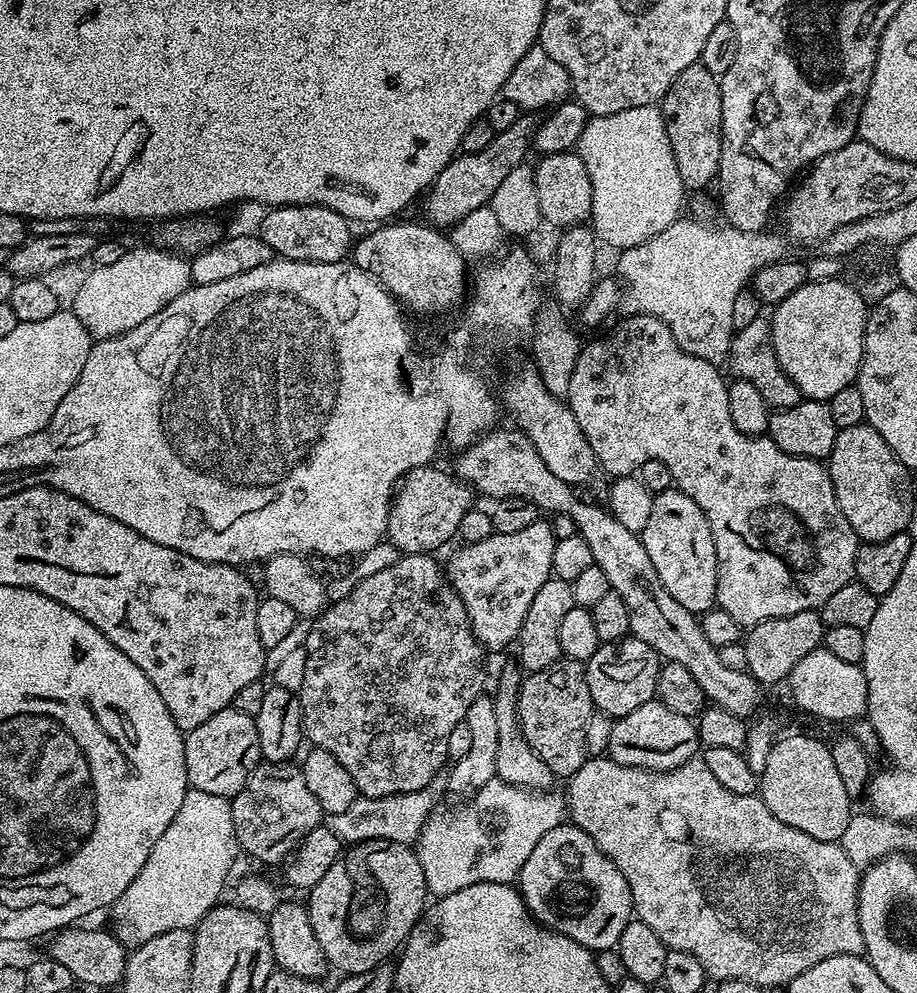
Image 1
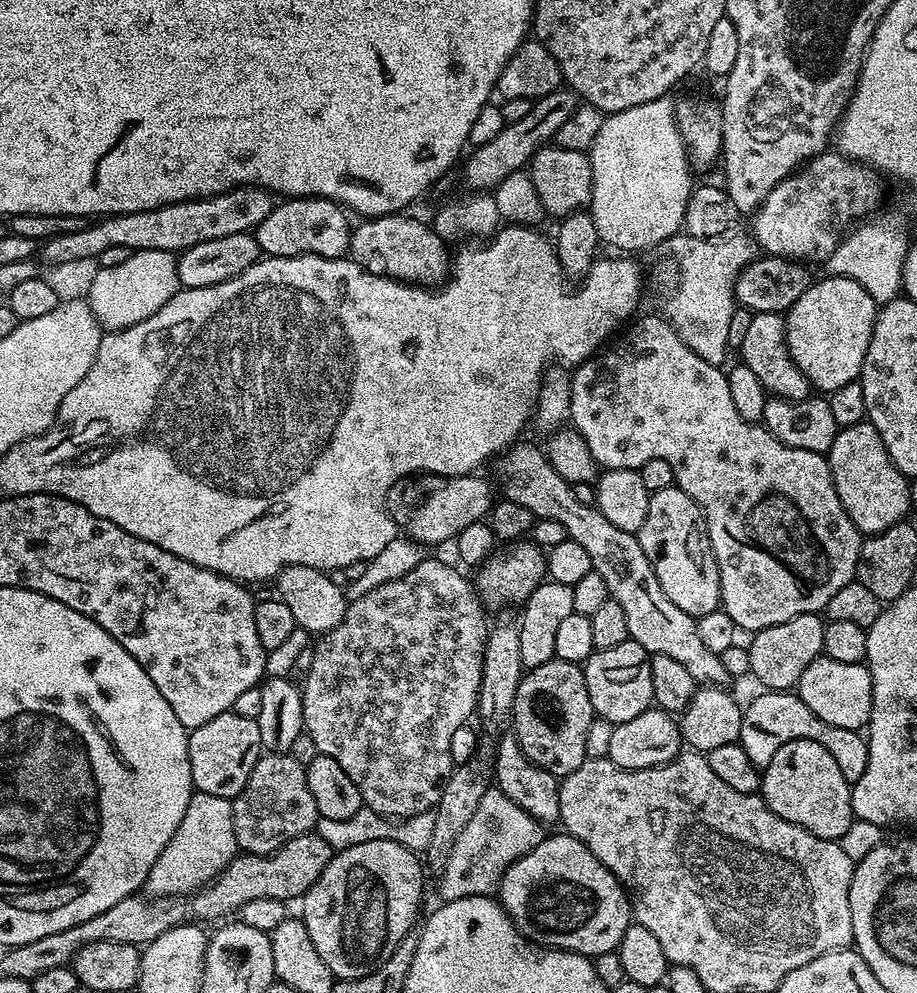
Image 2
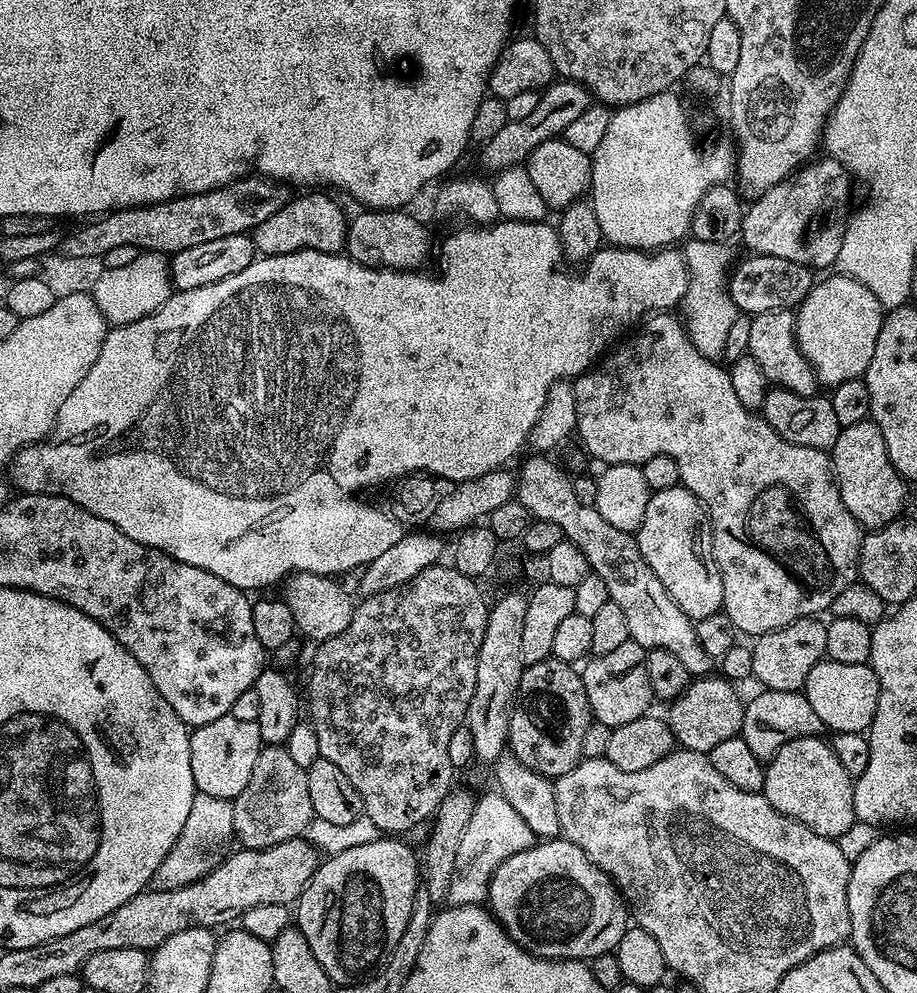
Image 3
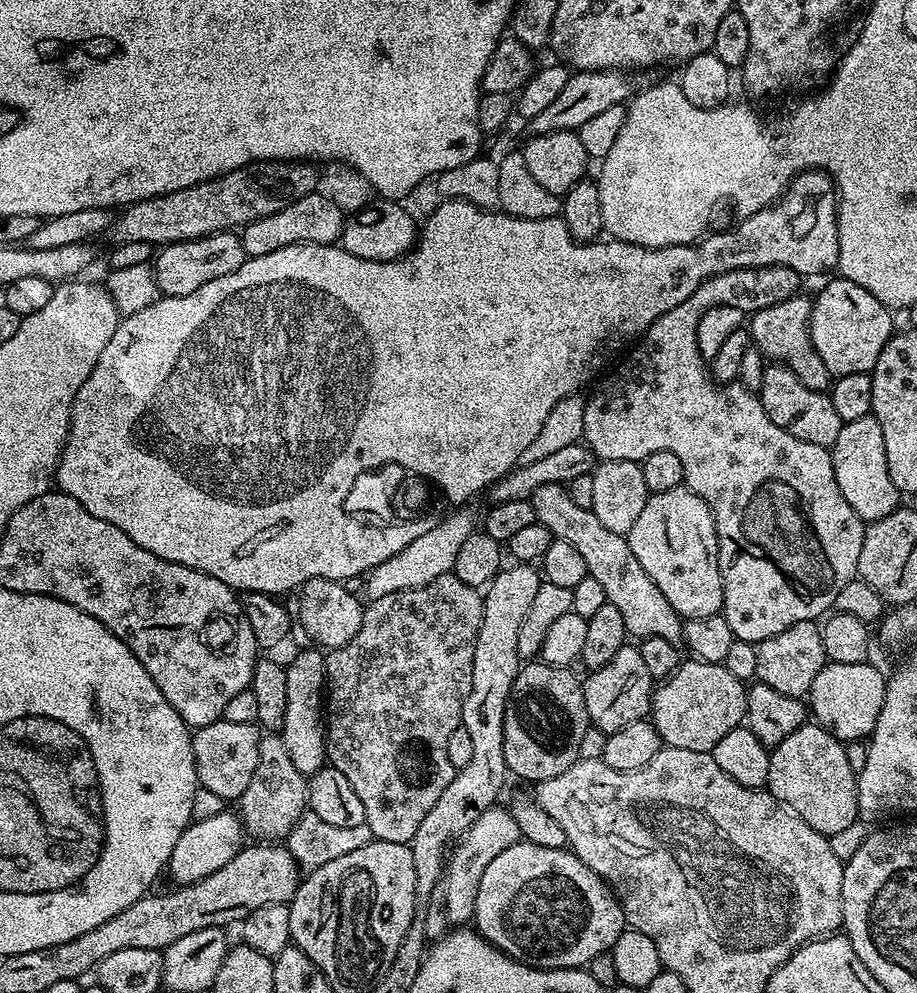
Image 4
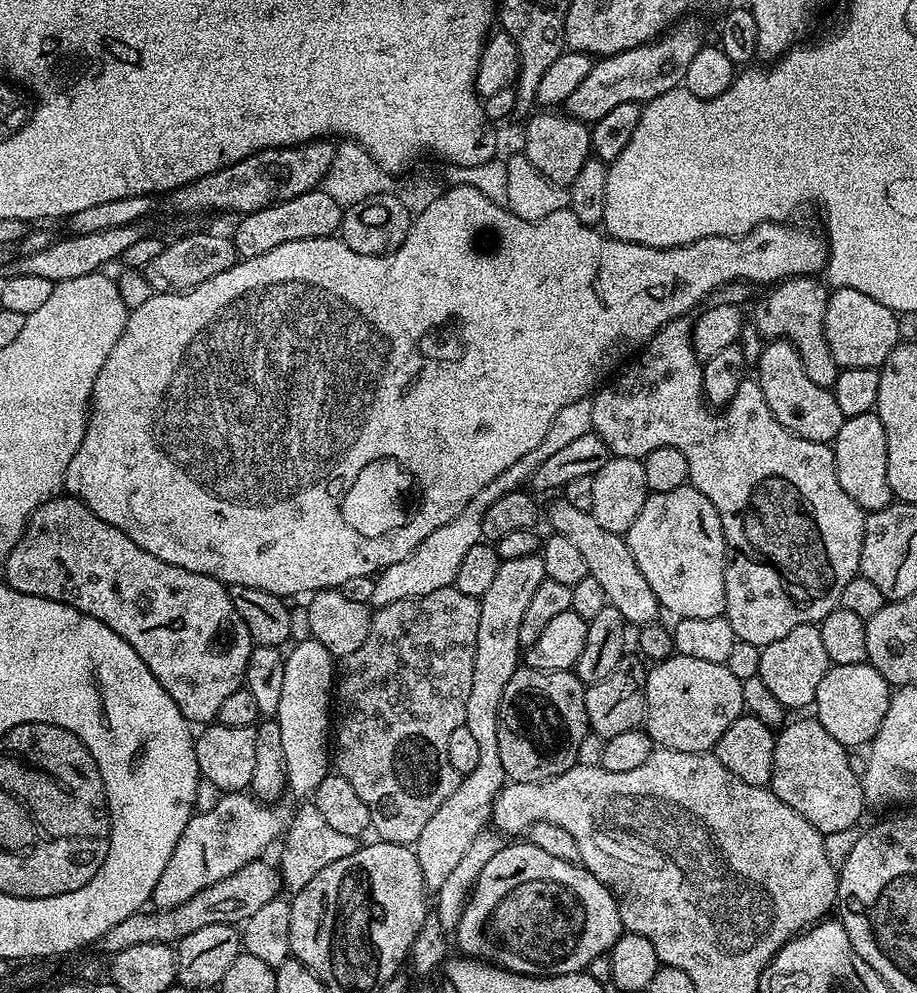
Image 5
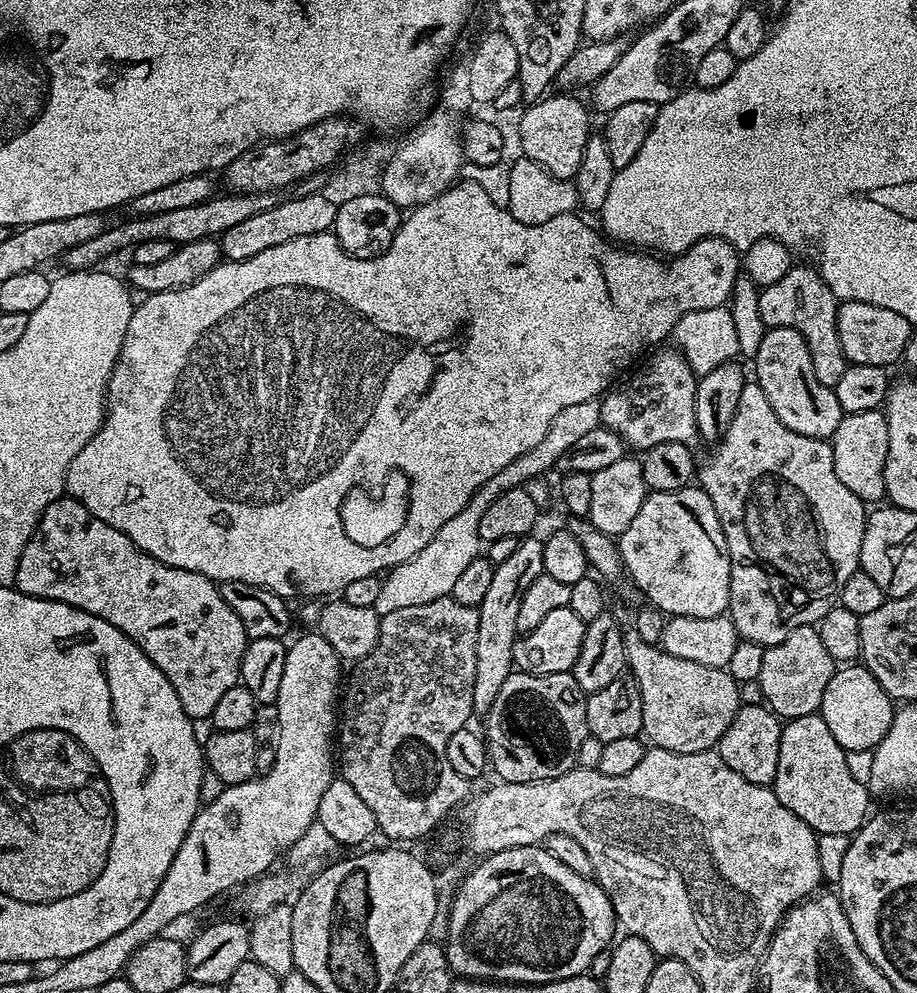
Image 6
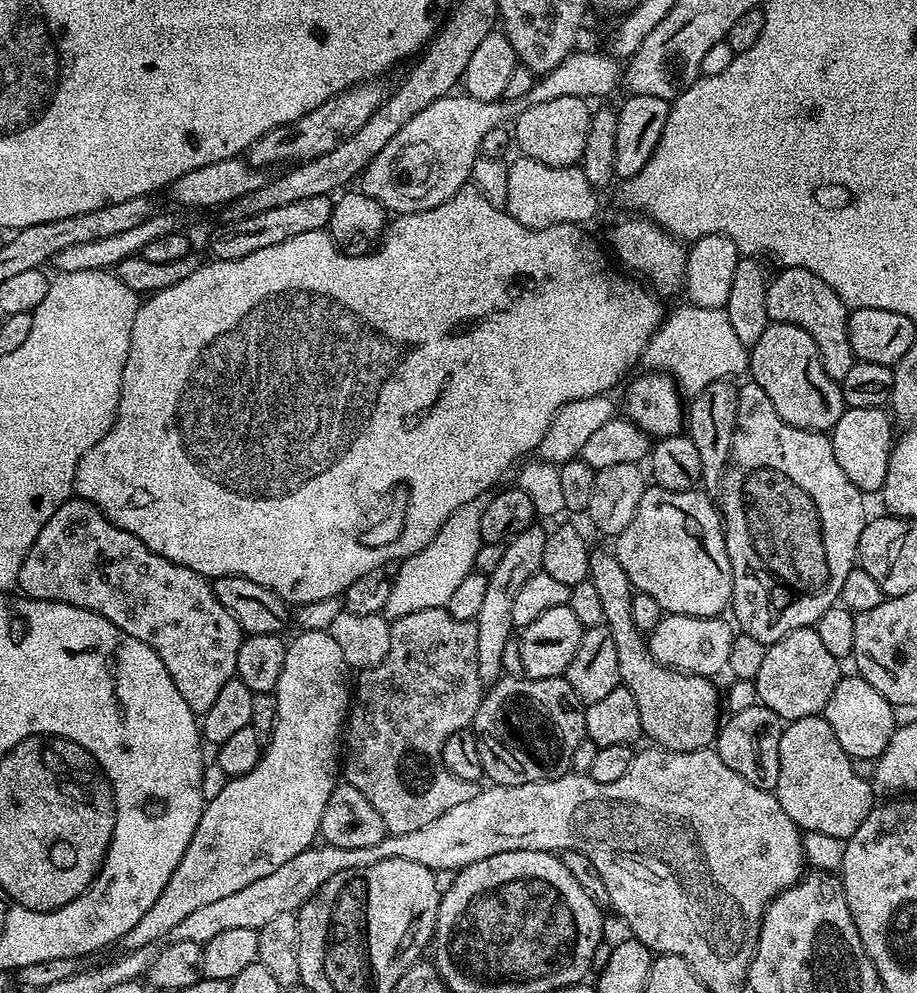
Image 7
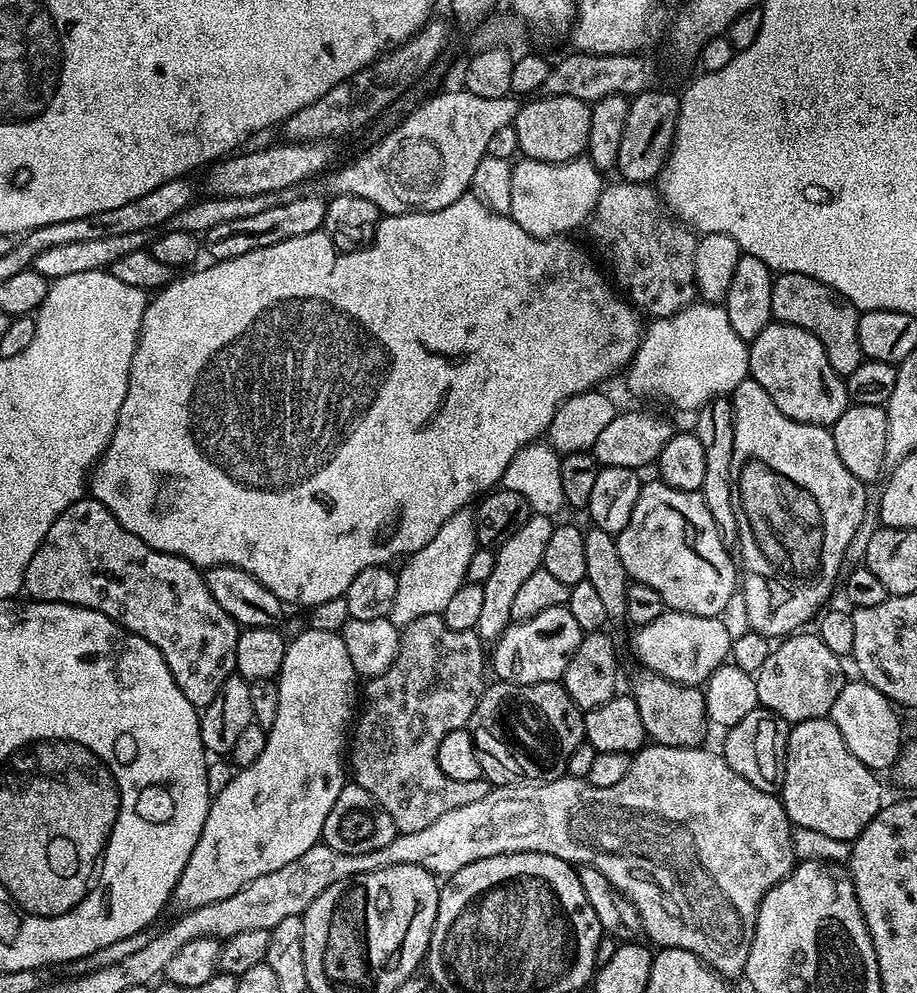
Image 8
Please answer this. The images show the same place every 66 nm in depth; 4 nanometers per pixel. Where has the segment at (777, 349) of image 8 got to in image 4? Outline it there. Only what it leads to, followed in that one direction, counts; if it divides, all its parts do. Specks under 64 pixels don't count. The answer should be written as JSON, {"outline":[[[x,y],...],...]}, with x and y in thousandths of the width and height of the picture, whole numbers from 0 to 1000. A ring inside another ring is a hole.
{"outline":[[[842,365],[834,370],[827,398],[840,425],[844,425],[844,429],[853,429],[857,437],[875,441],[875,445],[888,445],[903,451],[914,441],[921,427],[918,421],[914,421],[914,413],[909,413],[909,405],[903,395],[883,393],[883,389],[875,386],[870,377],[855,367]]]}

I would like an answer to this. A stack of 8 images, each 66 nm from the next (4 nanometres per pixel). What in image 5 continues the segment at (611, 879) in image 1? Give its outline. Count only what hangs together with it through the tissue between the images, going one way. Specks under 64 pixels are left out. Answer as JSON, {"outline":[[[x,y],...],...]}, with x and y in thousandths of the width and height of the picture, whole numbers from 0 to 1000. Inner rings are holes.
{"outline":[[[563,848],[551,849],[541,857],[539,864],[534,864],[534,868],[530,868],[530,872],[526,872],[526,880],[521,880],[518,890],[515,891],[510,908],[506,911],[506,919],[497,934],[495,940],[496,954],[498,951],[506,958],[503,960],[507,964],[522,965],[529,969],[540,971],[543,975],[551,975],[553,979],[564,979],[565,981],[574,981],[575,983],[612,983],[613,981],[622,981],[623,979],[638,978],[641,971],[649,964],[666,959],[670,949],[678,942],[674,912],[672,911],[672,905],[667,902],[666,896],[656,888],[652,888],[652,884],[648,884],[648,880],[643,880],[640,874],[634,872],[631,869],[623,870],[613,864],[603,864],[601,860],[595,860],[595,856],[587,856],[587,852],[575,848],[568,848],[568,850],[558,849]]]}

